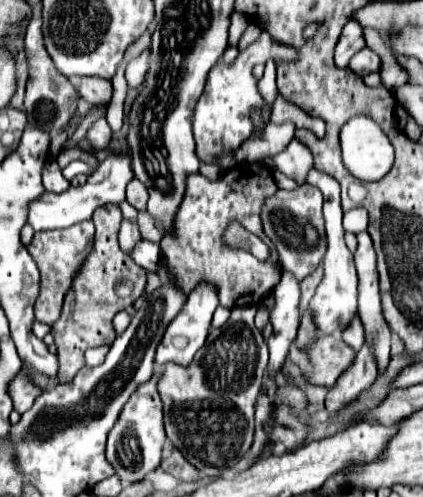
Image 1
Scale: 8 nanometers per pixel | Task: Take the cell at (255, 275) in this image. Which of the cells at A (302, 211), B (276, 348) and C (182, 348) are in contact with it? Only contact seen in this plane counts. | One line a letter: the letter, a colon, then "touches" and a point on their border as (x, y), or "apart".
A: touches (264, 230)
B: touches (278, 282)
C: touches (207, 283)

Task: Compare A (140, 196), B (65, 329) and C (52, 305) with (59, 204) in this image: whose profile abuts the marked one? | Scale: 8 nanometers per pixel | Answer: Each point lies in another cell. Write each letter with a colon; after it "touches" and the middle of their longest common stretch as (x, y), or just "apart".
A: touches (125, 188)
B: touches (103, 205)
C: touches (63, 227)

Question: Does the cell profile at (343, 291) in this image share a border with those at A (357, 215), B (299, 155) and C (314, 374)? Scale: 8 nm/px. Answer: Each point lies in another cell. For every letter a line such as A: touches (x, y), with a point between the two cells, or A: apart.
A: touches (342, 220)
B: touches (306, 174)
C: touches (328, 334)

